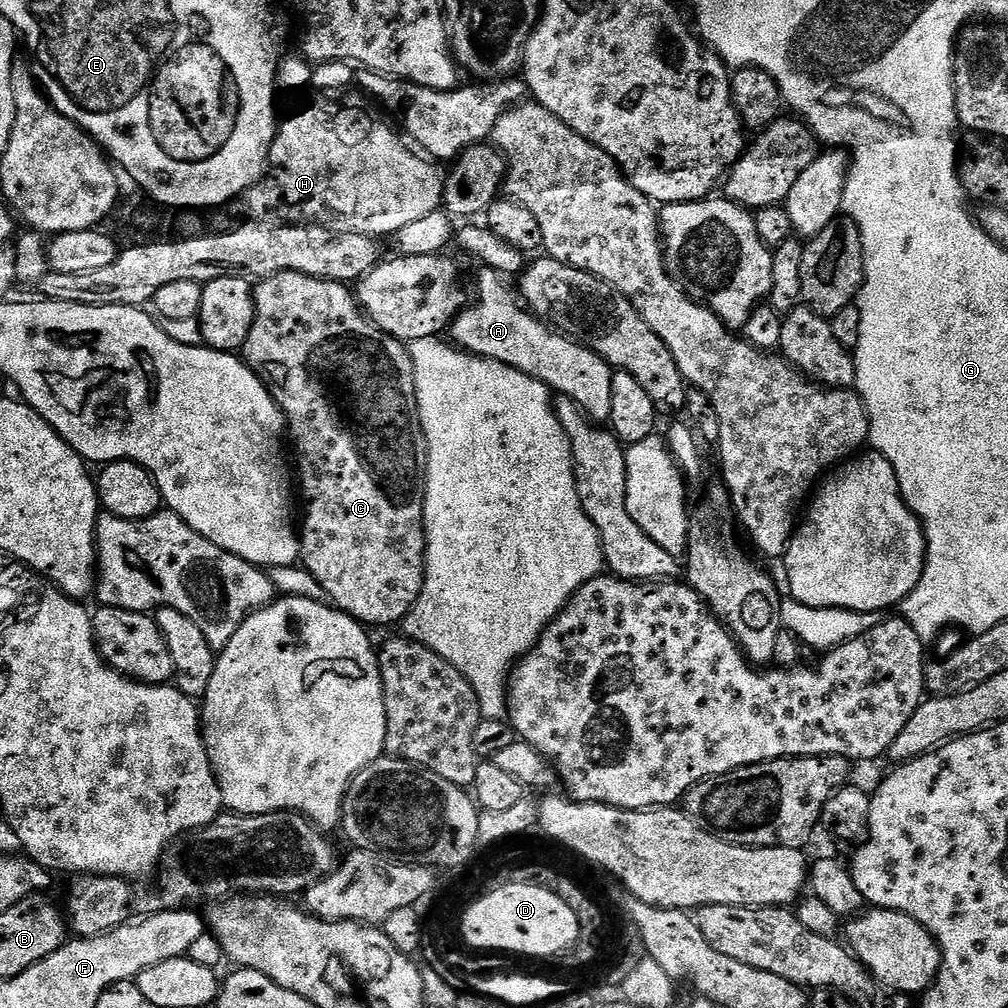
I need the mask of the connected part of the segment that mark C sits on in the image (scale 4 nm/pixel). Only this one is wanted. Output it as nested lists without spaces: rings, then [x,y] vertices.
[[[279,272],[259,281],[252,297],[256,313],[242,349],[242,359],[268,388],[268,393],[280,407],[290,429],[291,447],[292,444],[296,447],[294,468],[295,471],[296,468],[300,471],[300,492],[304,495],[305,506],[308,507],[304,529],[301,527],[298,532],[302,566],[312,575],[314,582],[335,607],[361,624],[399,625],[414,606],[424,585],[424,475],[428,469],[428,446],[424,442],[424,432],[420,429],[416,384],[412,381],[412,359],[408,357],[407,347],[385,334],[364,315],[356,302],[353,289],[344,282],[318,280],[297,272]]]

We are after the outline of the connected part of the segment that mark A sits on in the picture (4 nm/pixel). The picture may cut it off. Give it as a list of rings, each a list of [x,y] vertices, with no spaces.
[[[484,268],[481,273],[476,280],[476,301],[461,308],[450,325],[451,343],[472,356],[497,360],[530,378],[541,380],[553,393],[574,401],[589,420],[607,422],[614,369],[584,344],[556,331],[519,303],[516,305],[500,273],[492,268]]]

